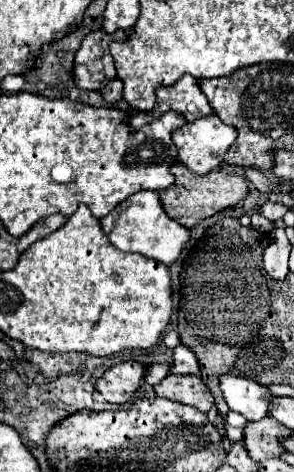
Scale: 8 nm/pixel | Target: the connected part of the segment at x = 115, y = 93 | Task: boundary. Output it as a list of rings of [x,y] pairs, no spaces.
[[[111,79],[103,89],[101,89],[101,95],[107,103],[117,103],[121,101],[121,95],[123,95],[123,83],[119,79]]]

